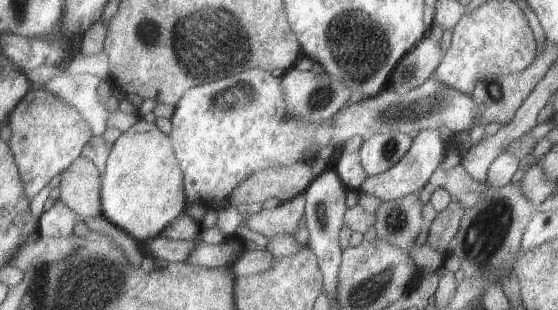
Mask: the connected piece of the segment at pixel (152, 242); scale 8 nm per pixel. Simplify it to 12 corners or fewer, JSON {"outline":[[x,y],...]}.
{"outline":[[159,237],[141,244],[154,259],[189,260],[201,241]]}

